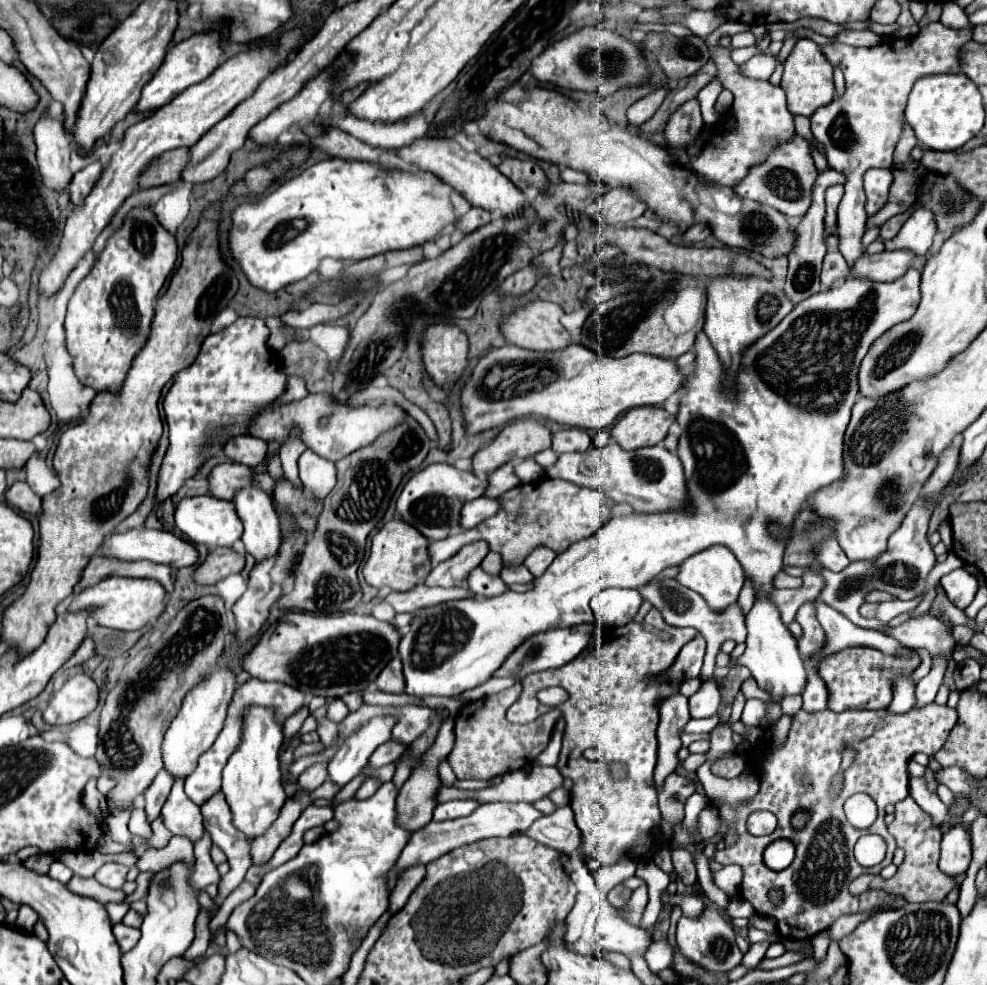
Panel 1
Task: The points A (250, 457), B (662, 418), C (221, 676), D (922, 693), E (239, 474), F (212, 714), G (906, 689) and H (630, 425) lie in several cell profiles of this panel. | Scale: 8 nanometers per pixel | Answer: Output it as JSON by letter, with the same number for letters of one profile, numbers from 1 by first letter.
{"A":1,"B":2,"C":3,"D":4,"E":5,"F":3,"G":6,"H":2}

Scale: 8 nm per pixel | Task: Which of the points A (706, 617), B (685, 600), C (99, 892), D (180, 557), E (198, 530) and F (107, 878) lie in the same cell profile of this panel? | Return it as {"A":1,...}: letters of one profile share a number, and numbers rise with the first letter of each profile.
{"A":1,"B":1,"C":2,"D":3,"E":4,"F":5}

